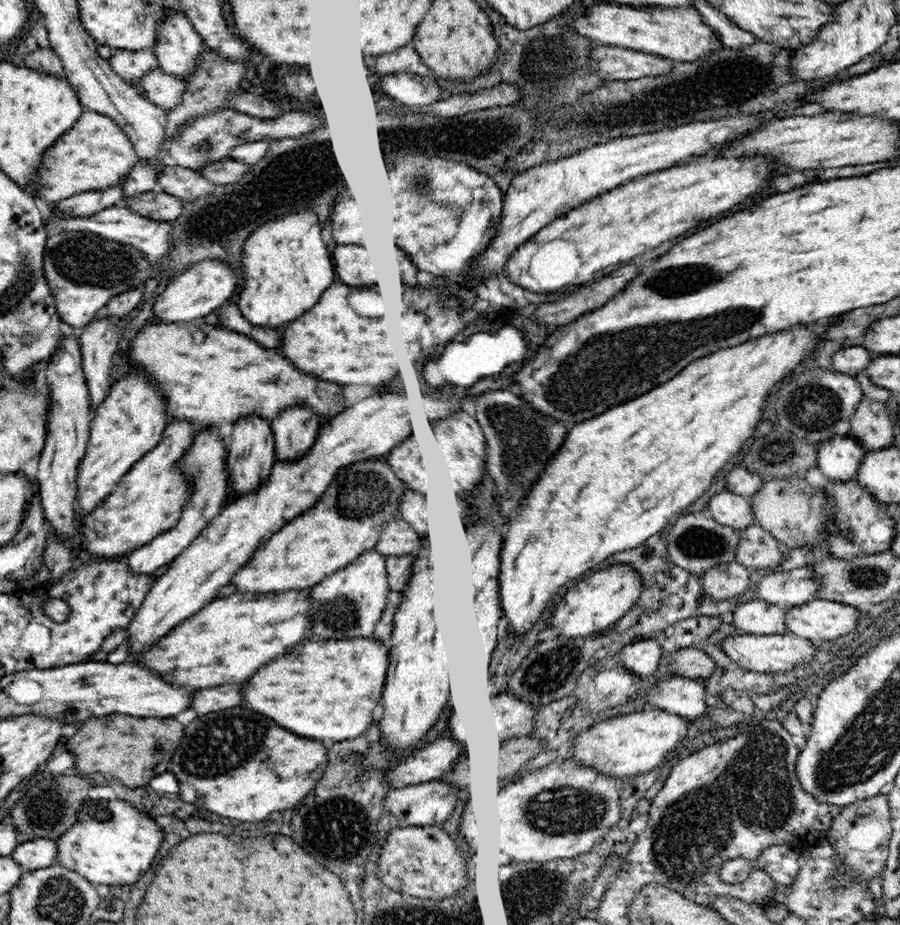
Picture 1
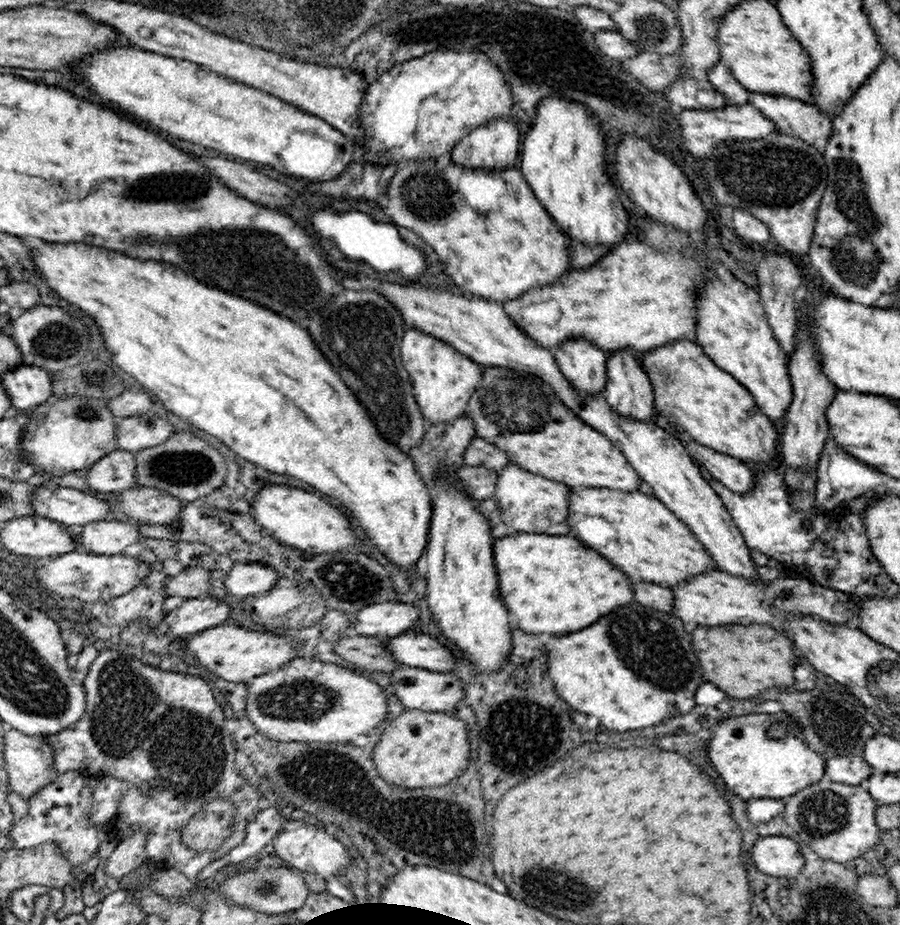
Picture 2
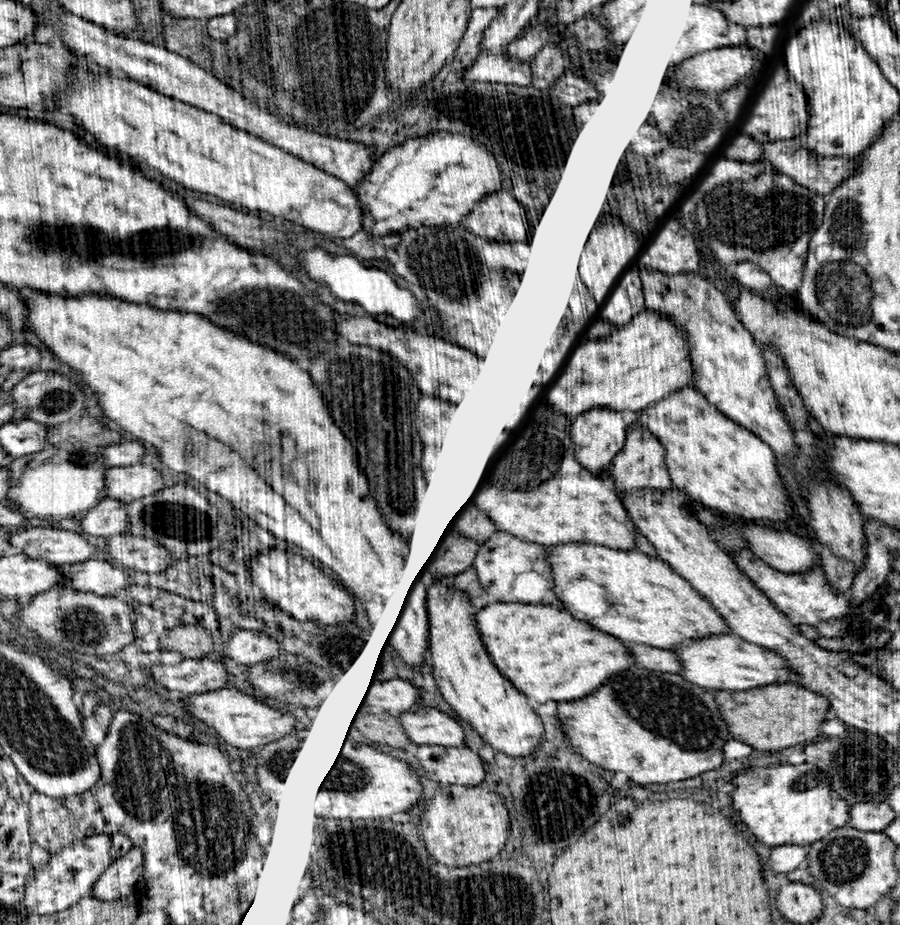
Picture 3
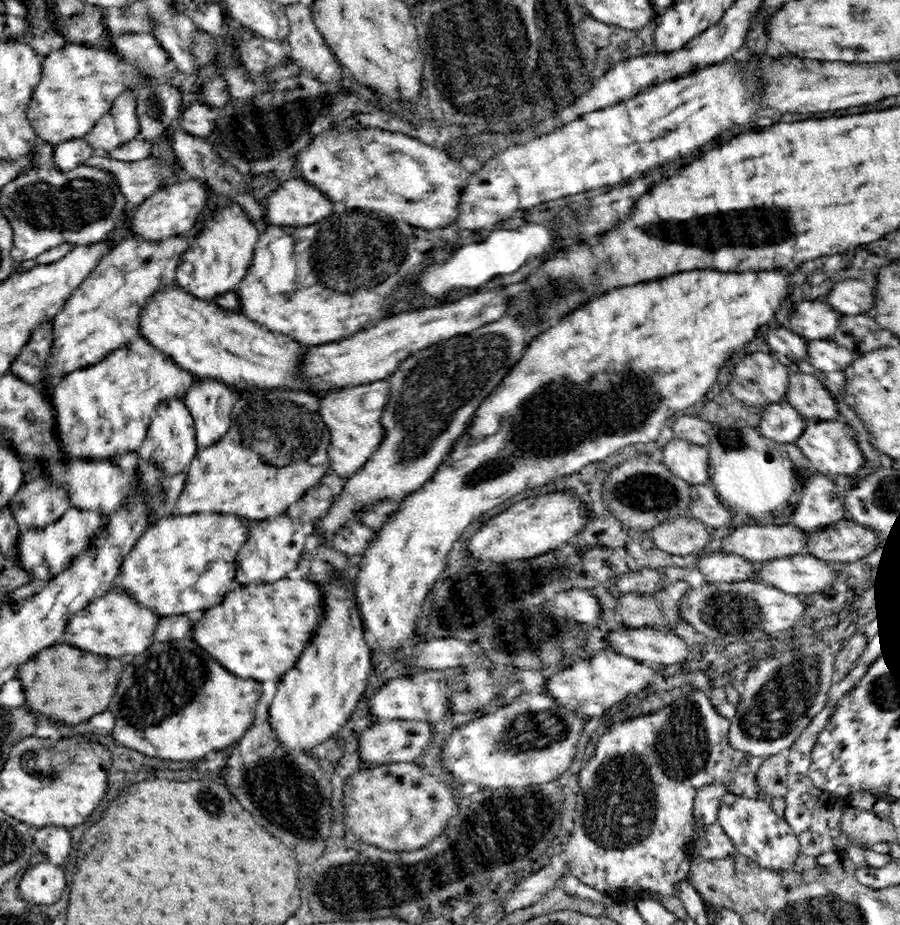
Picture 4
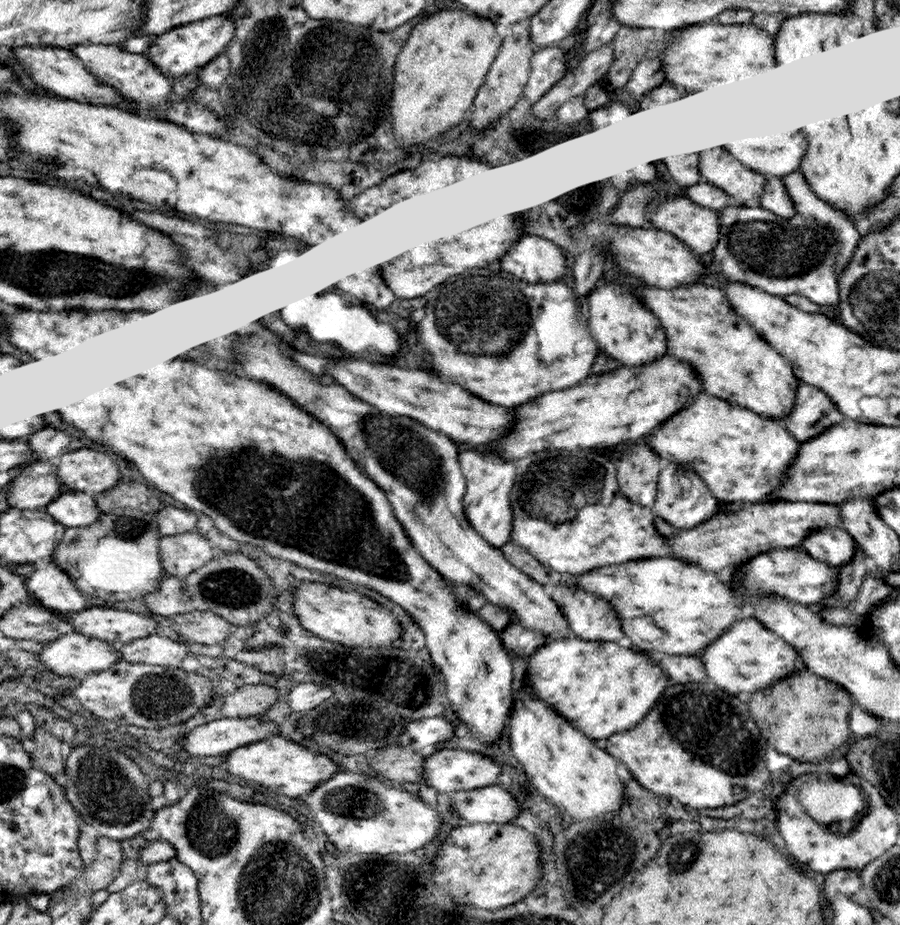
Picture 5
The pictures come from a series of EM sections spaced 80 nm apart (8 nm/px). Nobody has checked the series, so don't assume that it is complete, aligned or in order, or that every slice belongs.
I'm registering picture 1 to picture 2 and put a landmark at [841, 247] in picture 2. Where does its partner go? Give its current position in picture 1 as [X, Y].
[37, 325]

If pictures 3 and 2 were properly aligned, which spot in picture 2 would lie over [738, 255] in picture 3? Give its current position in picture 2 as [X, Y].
[736, 211]

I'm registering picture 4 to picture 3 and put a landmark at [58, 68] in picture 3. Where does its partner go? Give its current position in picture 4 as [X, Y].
[730, 79]

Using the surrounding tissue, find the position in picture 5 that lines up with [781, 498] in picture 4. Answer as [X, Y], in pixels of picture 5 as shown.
[98, 580]

